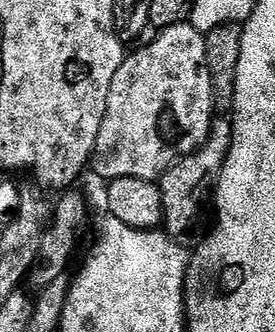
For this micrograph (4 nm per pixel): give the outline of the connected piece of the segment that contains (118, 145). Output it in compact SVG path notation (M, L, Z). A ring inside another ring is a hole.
M192 24L169 26L156 35L150 46L128 55L125 63L111 80L111 92L107 96L107 112L95 140L91 170L104 180L138 178L152 182L177 161L186 158L194 150L205 145L215 126L215 91L207 68L205 35Z

